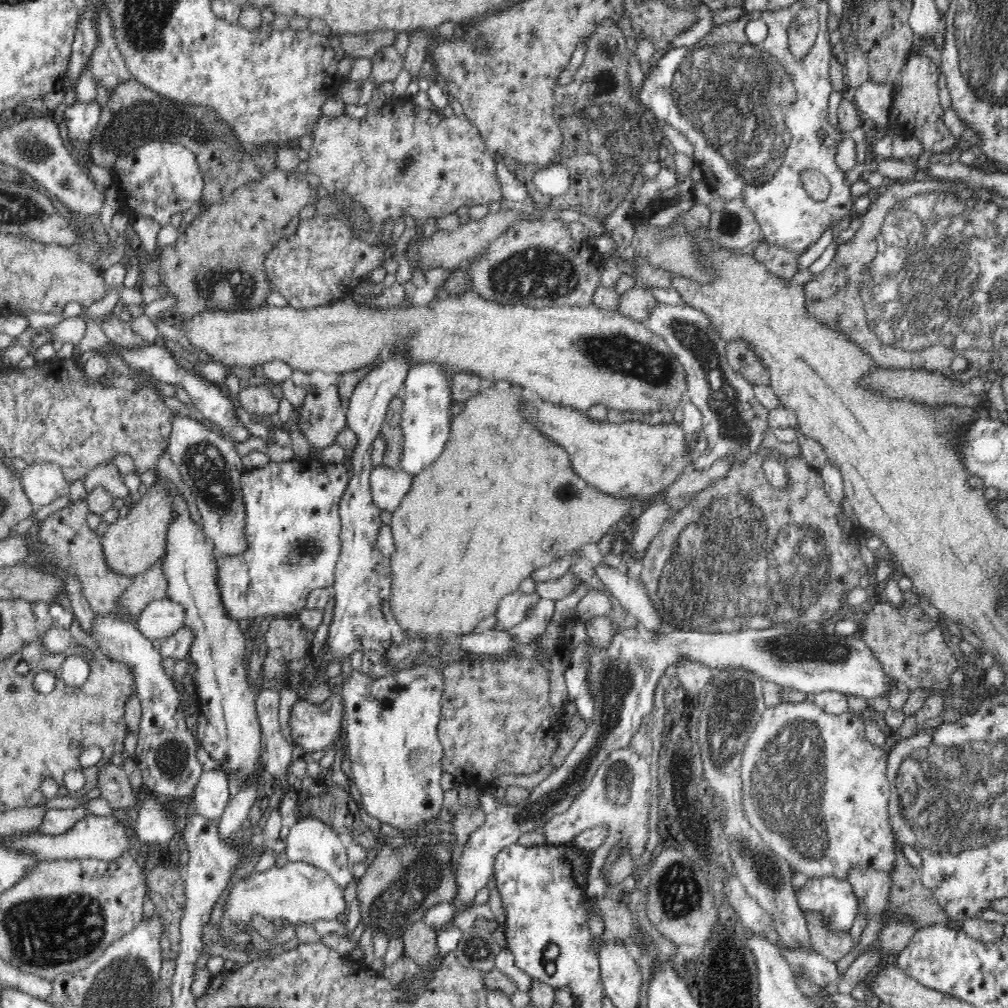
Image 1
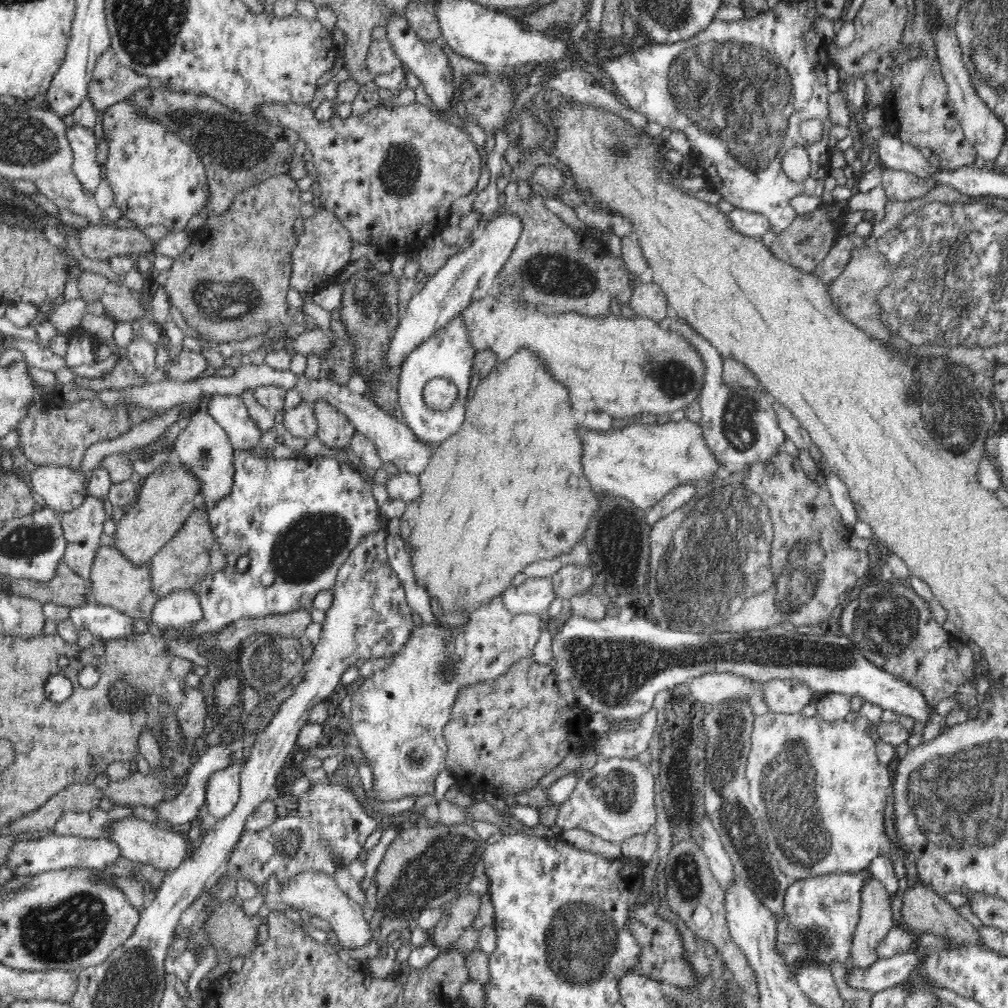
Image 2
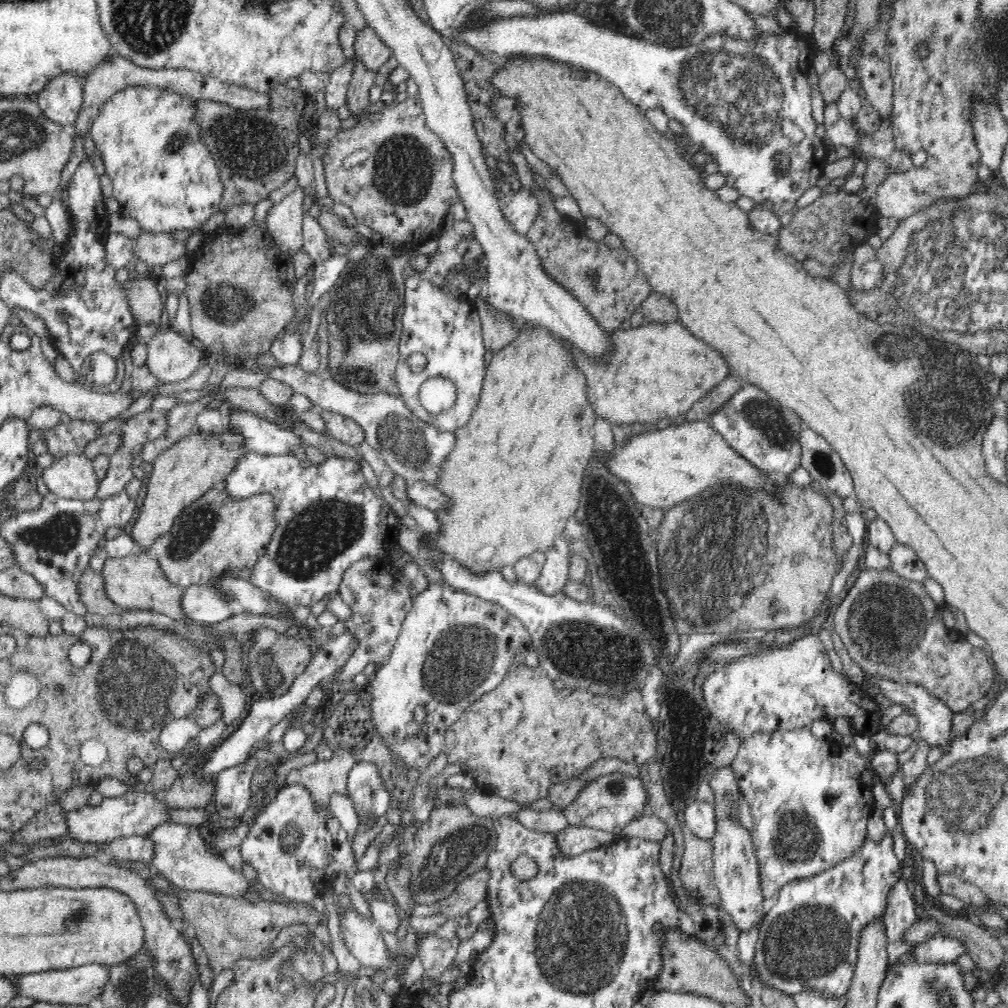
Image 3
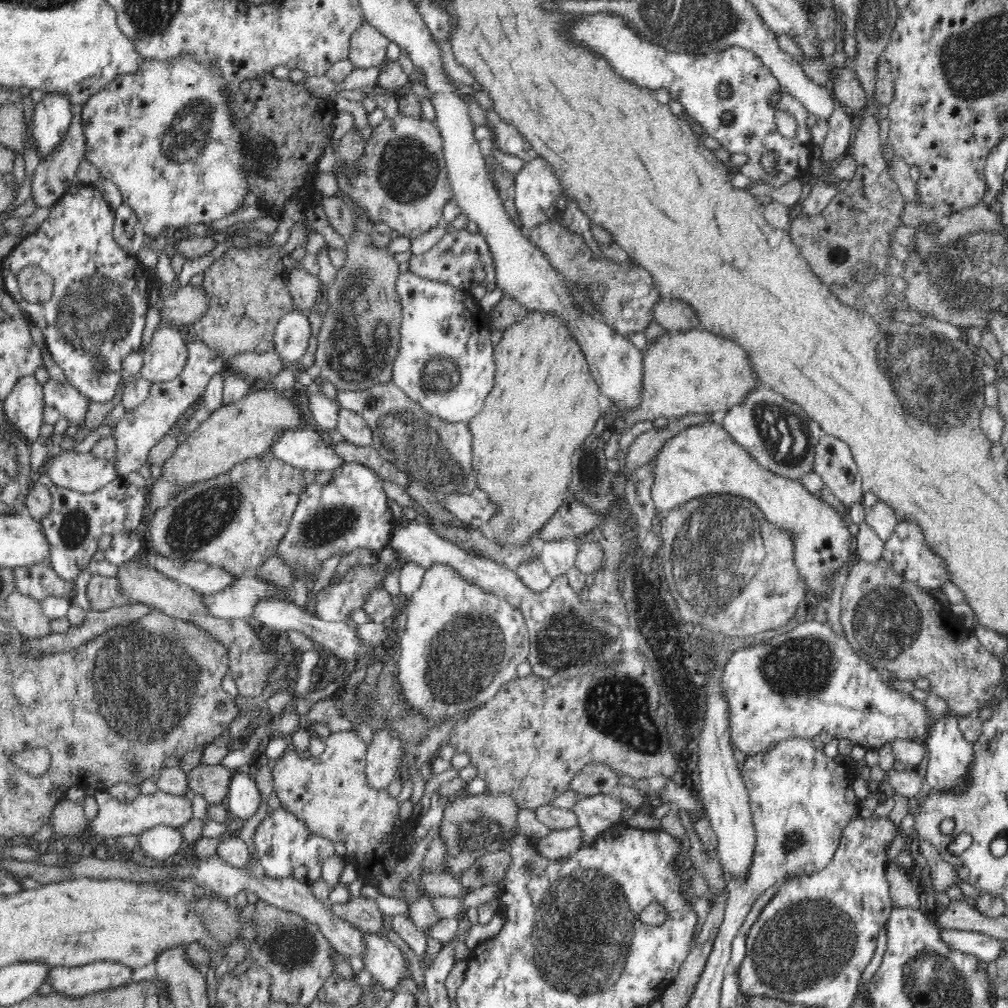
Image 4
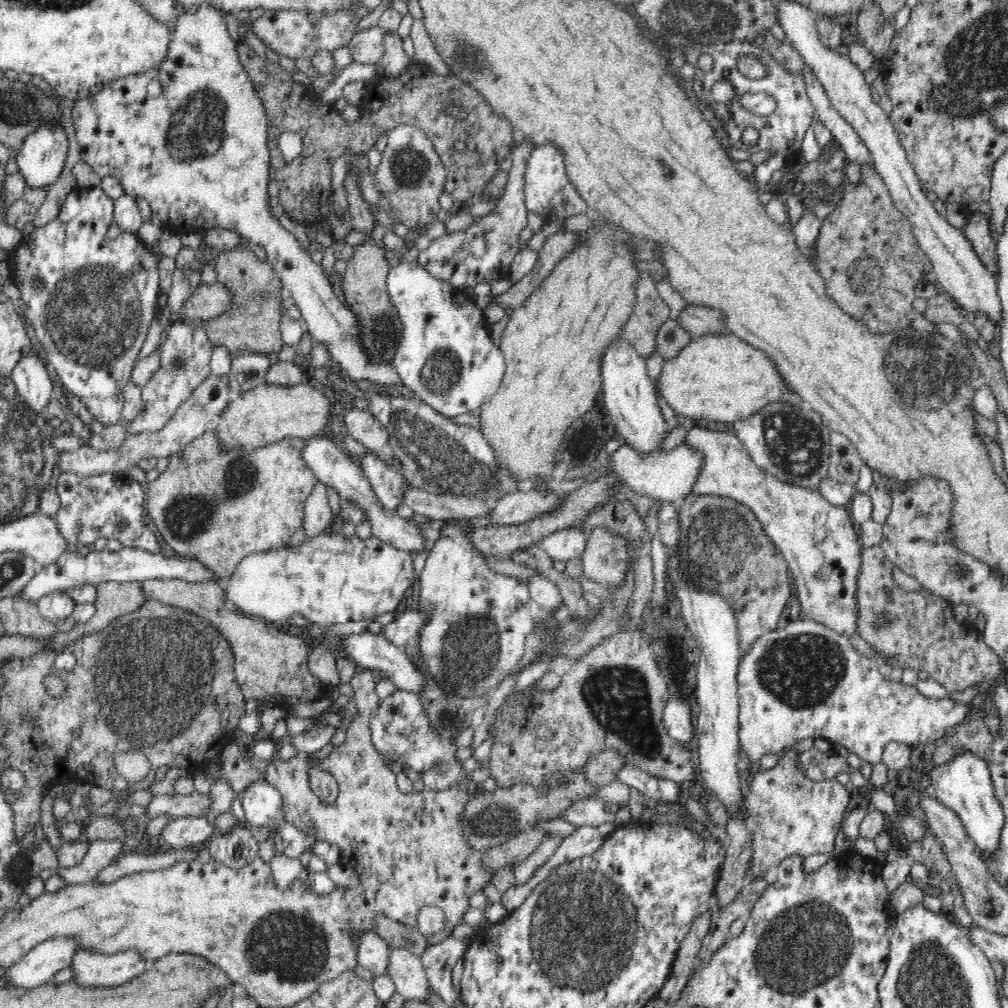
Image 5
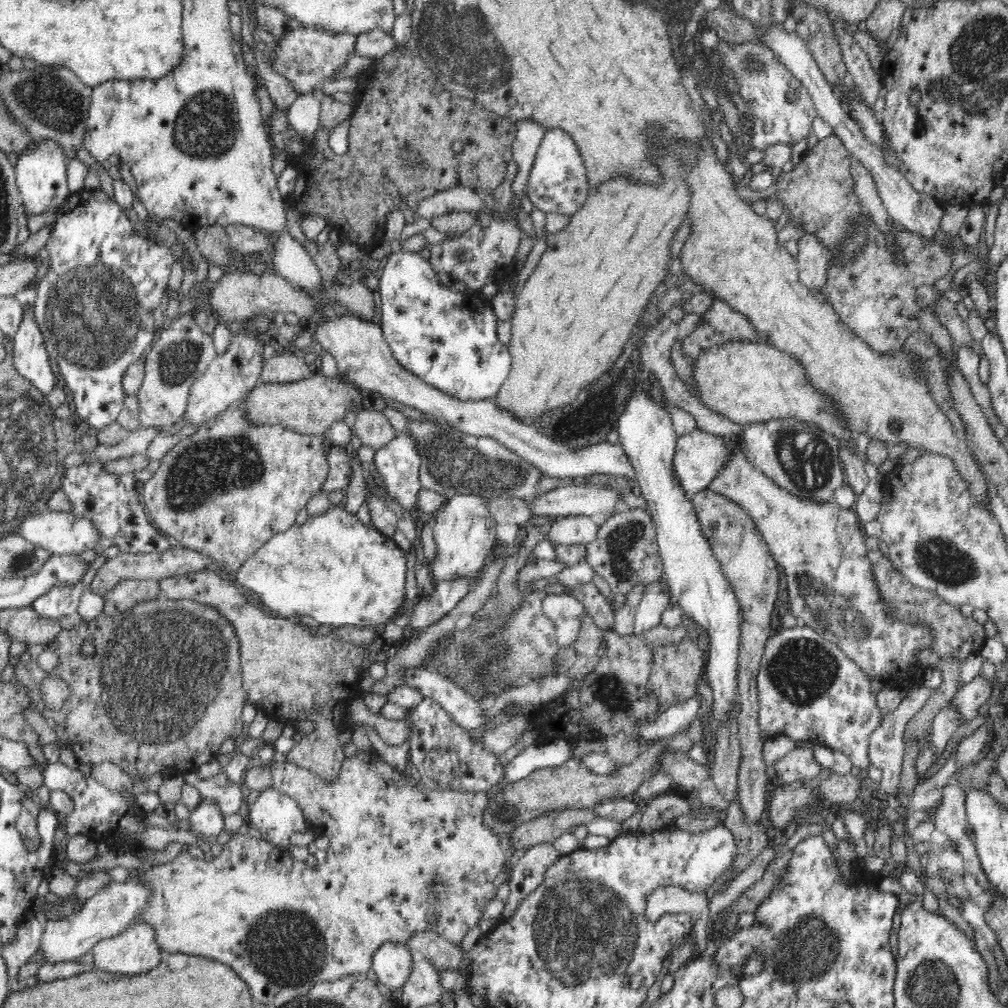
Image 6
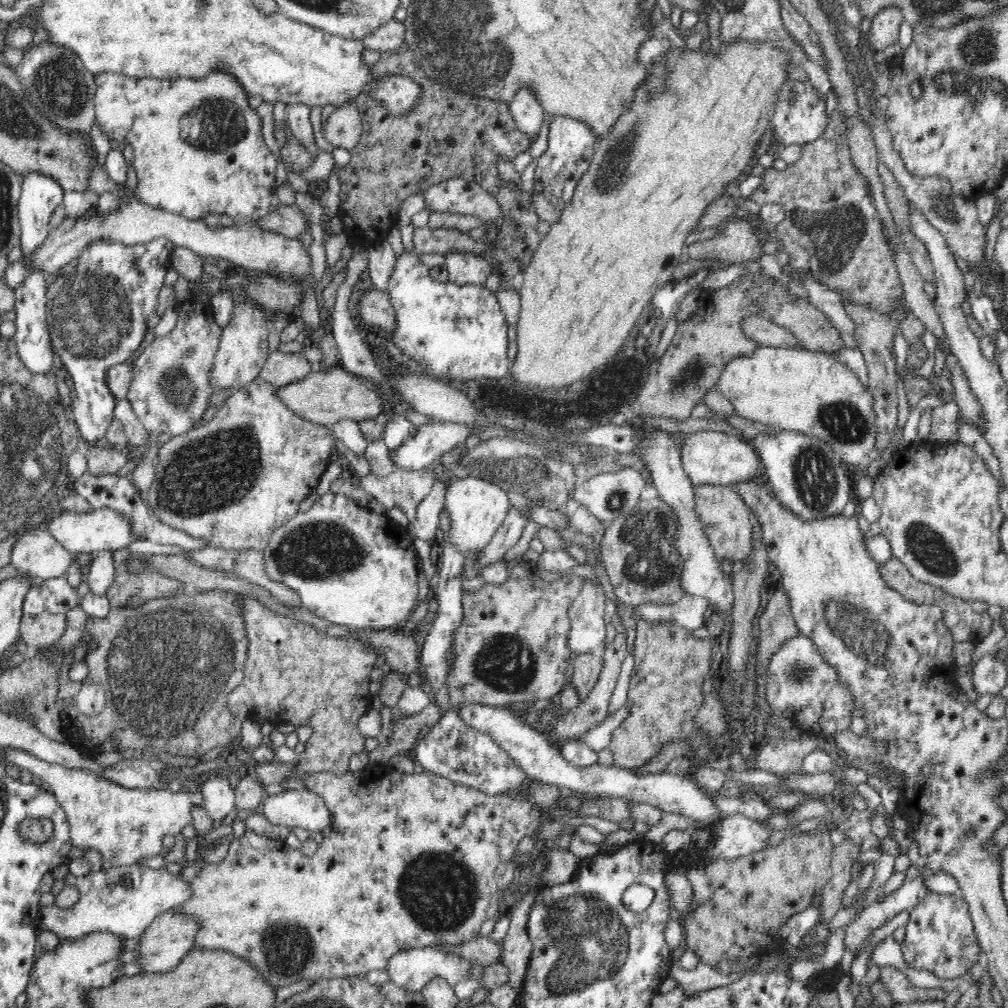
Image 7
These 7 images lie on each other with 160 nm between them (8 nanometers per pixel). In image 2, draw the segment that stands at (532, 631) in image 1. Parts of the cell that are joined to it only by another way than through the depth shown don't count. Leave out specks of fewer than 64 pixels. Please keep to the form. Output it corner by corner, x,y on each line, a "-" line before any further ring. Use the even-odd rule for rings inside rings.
495,597
490,600
488,606
482,606
474,612
470,612
470,622
462,628
462,632
452,638
451,635
448,637
448,632
440,632
436,628
430,628
430,626
424,626
424,628
416,628
414,634
410,632
409,640
406,641
405,648
398,654
398,656
393,656
392,665
388,669
383,669
382,671
376,672
375,674
367,677
356,690
353,691
351,695
351,708
350,712
347,713
349,718
350,726
354,732
354,736
361,742
360,748
364,753
364,756
368,761
370,761
370,766
373,770
373,781
372,788
375,794
376,801
379,802
391,802
396,800
401,800
405,797
415,796
415,798
420,798
424,794
434,794
436,790
436,778
438,774
447,768
446,758
447,758
447,745
444,739
444,727
448,724
452,714
452,707
455,704
455,700
458,699
458,696
462,694
464,688
475,687
476,684
484,684
487,682
492,682
492,680
498,679
498,676
504,675
518,660
522,657
531,657
533,654
533,649
539,642
541,636
540,633
540,616
532,616
528,614
522,615
512,615
506,609
504,601
500,598

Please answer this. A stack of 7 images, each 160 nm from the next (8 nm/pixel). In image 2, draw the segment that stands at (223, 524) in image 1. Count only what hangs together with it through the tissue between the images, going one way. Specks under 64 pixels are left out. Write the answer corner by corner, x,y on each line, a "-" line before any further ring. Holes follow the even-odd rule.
202,409
194,411
190,421
183,432
180,433
173,444
172,454
181,464
186,464
194,476
202,484
203,502
207,510
212,510
222,498
232,492
234,484
234,450
227,432

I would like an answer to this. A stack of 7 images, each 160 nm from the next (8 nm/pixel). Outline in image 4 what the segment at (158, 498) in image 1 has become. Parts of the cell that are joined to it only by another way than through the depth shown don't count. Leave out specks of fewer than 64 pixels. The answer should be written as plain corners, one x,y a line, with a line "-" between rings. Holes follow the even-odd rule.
257,388
246,393
241,400
217,409
202,419
191,434
176,447
172,455
161,467
161,475
152,479
148,486
150,498
147,509
147,526
158,508
164,508
165,502
172,500
185,485
196,484
198,480
210,480
229,471
236,464
248,458
261,456
270,450
275,436
280,431
300,426
300,410
292,398
276,394
276,390

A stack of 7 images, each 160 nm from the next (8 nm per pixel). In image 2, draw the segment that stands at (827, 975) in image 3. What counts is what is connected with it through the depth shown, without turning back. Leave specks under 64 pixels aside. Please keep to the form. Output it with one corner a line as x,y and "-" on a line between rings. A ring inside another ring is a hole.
869,869
860,872
828,873
794,882
784,894
784,916
776,922
776,950
795,976
800,963
820,963
828,968
831,960
845,962
851,954
853,934
859,921
862,892
872,878

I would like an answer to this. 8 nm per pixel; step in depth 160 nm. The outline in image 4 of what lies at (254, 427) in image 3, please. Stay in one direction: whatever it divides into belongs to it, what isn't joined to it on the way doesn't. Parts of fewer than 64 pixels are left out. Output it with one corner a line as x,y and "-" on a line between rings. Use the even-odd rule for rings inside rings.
295,428
280,431
270,449
286,464
313,473
316,470
332,473
336,467
344,464
326,435
318,430

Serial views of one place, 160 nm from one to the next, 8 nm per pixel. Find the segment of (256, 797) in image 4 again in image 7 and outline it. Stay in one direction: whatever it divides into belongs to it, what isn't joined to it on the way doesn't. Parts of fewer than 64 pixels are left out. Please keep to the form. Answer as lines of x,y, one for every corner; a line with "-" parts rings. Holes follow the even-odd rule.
304,788
267,796
262,814
272,826
302,828
312,834
326,832
332,820
322,797

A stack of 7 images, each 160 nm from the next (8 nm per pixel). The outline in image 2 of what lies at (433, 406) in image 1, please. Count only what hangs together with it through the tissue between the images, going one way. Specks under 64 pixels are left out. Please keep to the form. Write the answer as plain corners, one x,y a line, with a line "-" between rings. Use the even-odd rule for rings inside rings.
461,313
452,317
452,320
442,325
440,329
424,340
424,344
418,344
408,356
404,358
404,364
399,369
398,399
400,415
405,418
405,423
419,440
434,444
444,442
455,432
459,431
465,419
467,407
468,388
470,388
470,377
472,367
475,366
474,359
476,351
471,345
470,332
464,322
-
432,378
445,378
453,382
458,389
458,398
452,408
442,411
430,411
424,403
422,392
428,380

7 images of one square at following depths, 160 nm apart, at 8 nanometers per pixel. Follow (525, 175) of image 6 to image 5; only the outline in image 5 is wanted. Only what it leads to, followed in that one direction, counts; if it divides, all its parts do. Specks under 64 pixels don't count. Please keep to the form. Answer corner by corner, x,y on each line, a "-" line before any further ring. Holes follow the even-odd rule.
524,138
512,145
512,168
508,172
507,183
504,185
500,202
492,213
483,217
474,217
473,223
460,232
444,232
441,237
436,237
428,248
421,250
418,263
432,277
448,281
454,287
467,289
476,284
491,284
494,280
506,278
510,274
511,265
516,254
523,247
519,239
520,231
527,225
524,186
528,160
536,145
532,140

